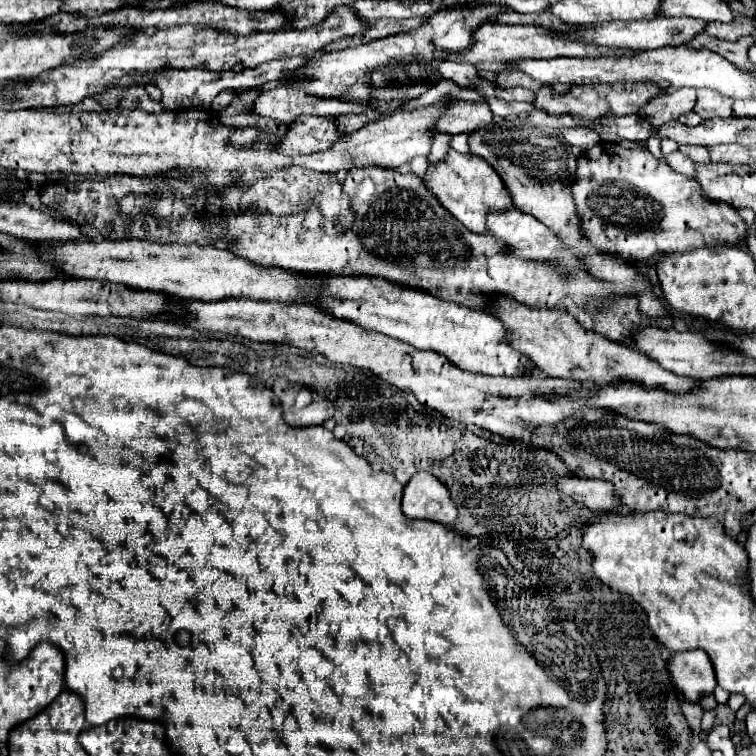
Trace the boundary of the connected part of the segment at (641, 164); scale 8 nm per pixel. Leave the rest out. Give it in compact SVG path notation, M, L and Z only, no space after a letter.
M600 142L592 150L586 150L578 158L576 186L572 188L578 216L582 222L582 232L586 238L610 252L618 252L626 260L648 260L652 256L662 256L666 252L690 252L696 248L718 246L718 244L744 244L746 242L746 222L732 206L710 204L702 200L696 182L690 176L674 172L664 160L654 158L644 148L622 148L620 144Z

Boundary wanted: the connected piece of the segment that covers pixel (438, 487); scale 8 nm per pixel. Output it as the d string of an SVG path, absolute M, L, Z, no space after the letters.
M418 472L412 476L404 488L402 510L408 518L436 520L444 526L454 526L458 516L448 488L444 488L444 484L440 484L440 480L428 472Z

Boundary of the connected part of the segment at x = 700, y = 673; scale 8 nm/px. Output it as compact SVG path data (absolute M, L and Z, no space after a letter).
M688 650L674 654L670 660L670 676L684 692L688 702L698 702L716 688L712 662L704 650Z

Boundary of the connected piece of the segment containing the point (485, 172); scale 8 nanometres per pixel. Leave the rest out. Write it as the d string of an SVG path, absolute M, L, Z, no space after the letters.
M448 150L446 158L436 164L428 164L424 184L426 188L440 200L440 204L460 220L472 232L486 232L486 214L488 212L502 212L512 206L508 190L500 176L490 168L490 164L474 154L460 154L456 150Z

